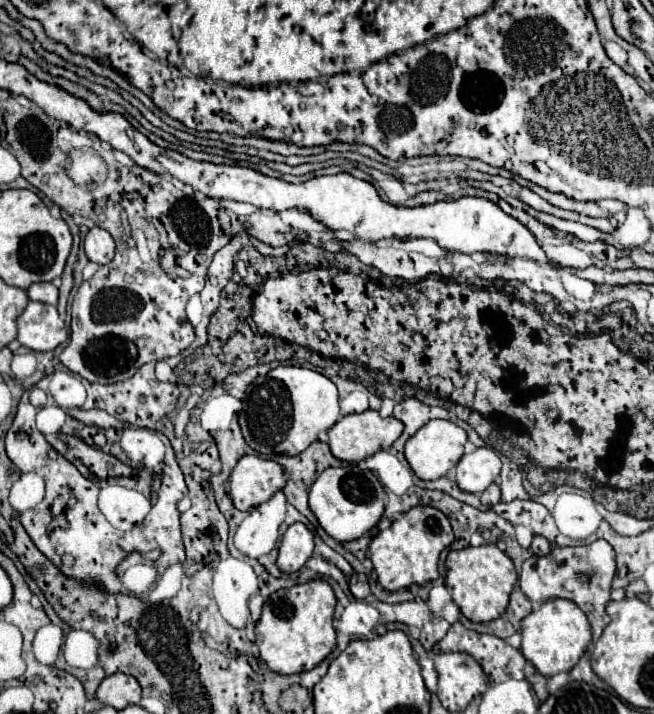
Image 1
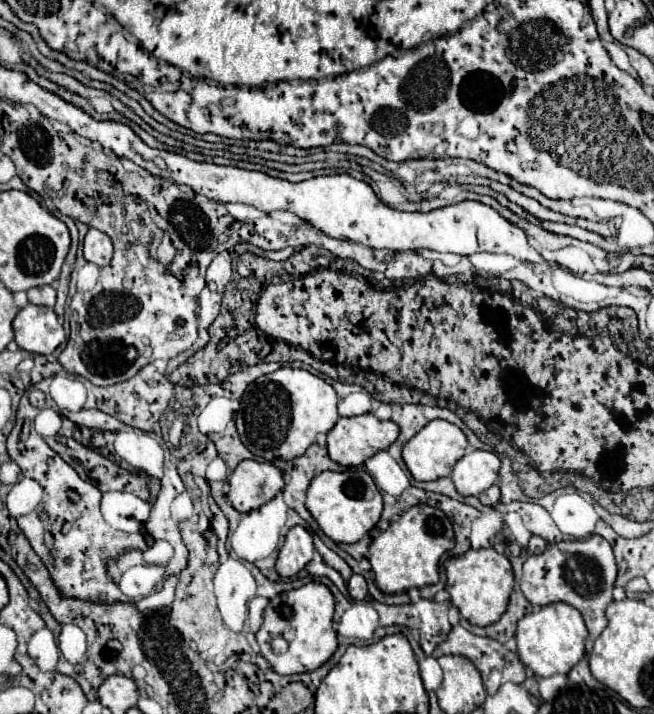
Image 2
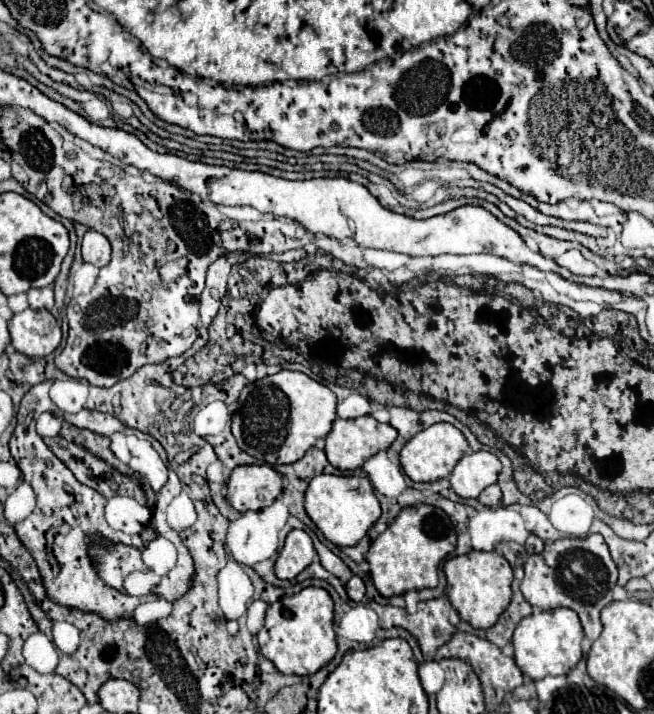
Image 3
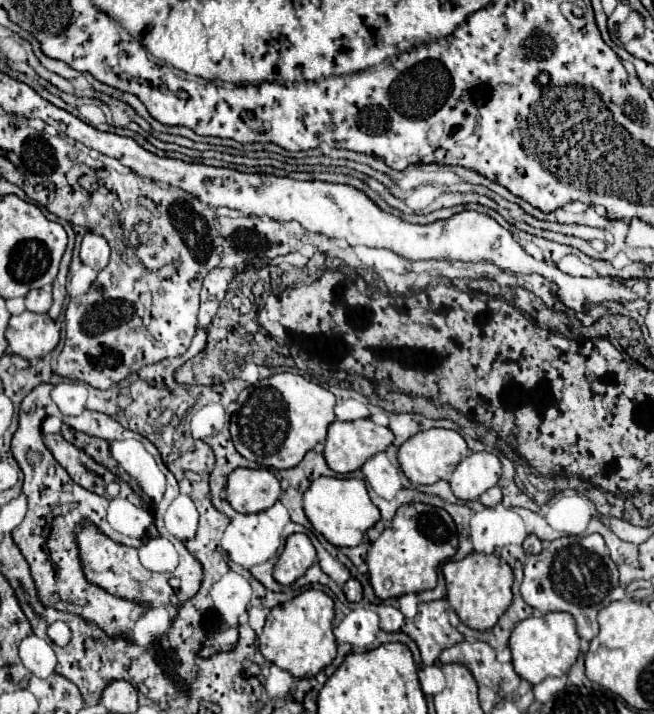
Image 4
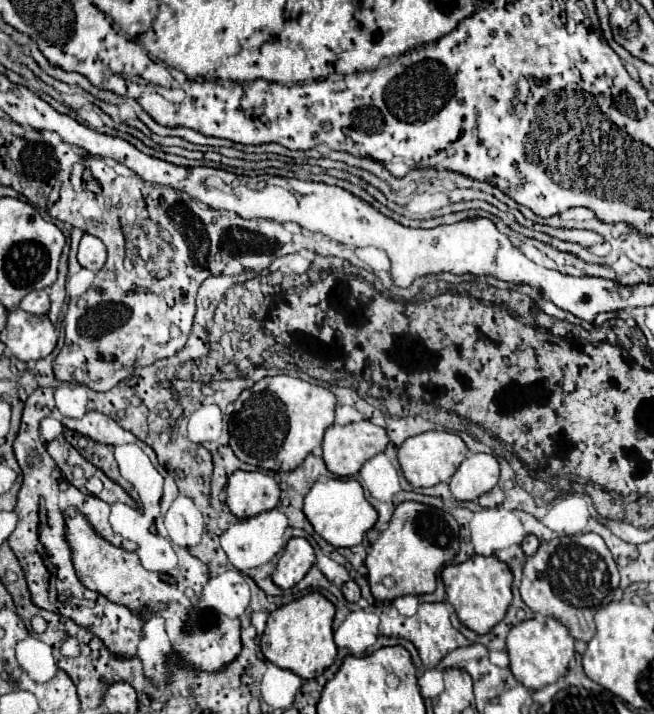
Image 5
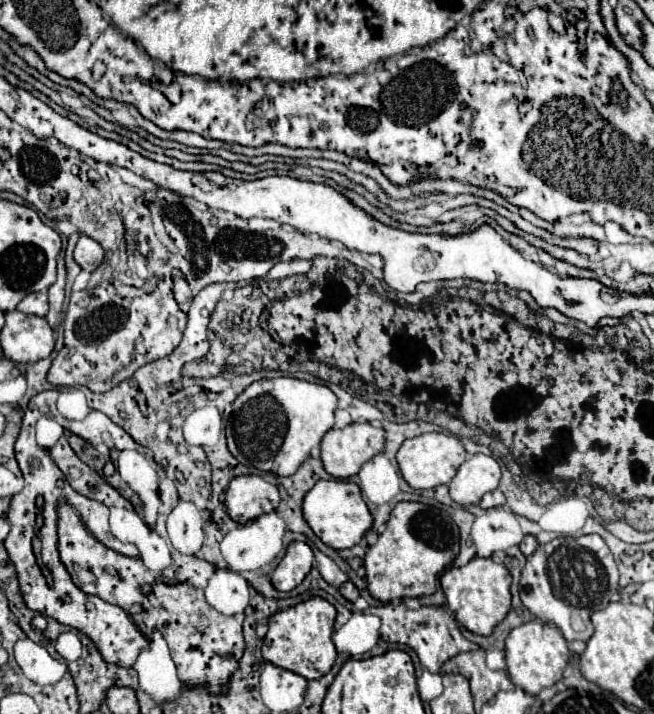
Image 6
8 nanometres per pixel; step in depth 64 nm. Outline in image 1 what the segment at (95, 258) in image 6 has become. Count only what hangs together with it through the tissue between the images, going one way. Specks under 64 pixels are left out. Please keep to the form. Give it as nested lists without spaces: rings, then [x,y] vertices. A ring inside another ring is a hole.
[[[94,226],[86,234],[84,250],[86,250],[86,256],[92,262],[96,262],[96,264],[108,264],[114,258],[116,244],[114,244],[114,238],[110,236],[110,232],[106,232],[100,226]]]

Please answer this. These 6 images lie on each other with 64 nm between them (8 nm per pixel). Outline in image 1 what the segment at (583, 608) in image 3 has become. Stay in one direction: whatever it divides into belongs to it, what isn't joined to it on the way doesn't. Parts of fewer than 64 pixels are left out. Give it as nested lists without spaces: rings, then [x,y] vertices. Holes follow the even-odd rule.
[[[596,540],[588,546],[574,546],[574,548],[560,548],[554,546],[552,552],[548,556],[532,556],[524,562],[522,566],[522,574],[520,574],[520,588],[526,594],[526,598],[530,602],[542,604],[550,598],[568,598],[574,604],[578,604],[578,608],[582,608],[582,612],[588,616],[590,626],[592,626],[592,642],[598,642],[602,630],[608,626],[610,616],[606,614],[606,604],[610,600],[610,582],[614,578],[614,570],[616,570],[616,562],[614,562],[614,554],[612,554],[612,546],[606,540]]]

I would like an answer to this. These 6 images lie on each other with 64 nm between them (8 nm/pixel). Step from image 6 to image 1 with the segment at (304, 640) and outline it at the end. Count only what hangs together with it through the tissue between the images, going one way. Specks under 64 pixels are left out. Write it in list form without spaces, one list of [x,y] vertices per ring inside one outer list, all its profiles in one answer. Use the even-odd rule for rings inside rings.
[[[320,578],[274,592],[262,606],[262,616],[254,628],[254,642],[266,666],[278,674],[298,674],[318,666],[336,646],[336,630],[332,626],[334,606],[334,590]]]

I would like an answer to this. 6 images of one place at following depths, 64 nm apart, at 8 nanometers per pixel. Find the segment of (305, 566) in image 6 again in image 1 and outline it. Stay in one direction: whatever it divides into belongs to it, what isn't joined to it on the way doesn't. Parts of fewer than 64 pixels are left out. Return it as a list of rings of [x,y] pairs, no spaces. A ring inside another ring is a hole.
[[[302,522],[288,526],[280,544],[278,568],[286,574],[300,570],[306,564],[306,560],[312,556],[312,550],[314,550],[312,532]]]

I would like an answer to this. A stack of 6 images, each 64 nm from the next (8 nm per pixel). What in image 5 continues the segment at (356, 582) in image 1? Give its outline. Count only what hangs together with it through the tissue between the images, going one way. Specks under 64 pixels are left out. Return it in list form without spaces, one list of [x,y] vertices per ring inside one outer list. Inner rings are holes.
[[[348,580],[344,586],[342,586],[342,594],[348,602],[358,602],[360,600],[360,588],[354,580]]]

